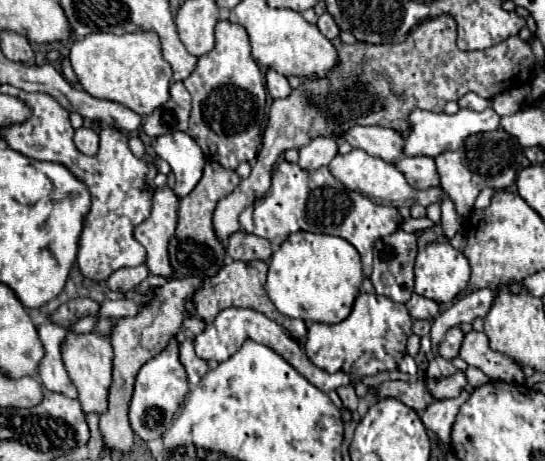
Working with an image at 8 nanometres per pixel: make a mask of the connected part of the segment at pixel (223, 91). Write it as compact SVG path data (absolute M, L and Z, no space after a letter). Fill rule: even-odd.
M219 20L215 38L215 48L199 58L197 68L183 82L193 96L189 136L201 146L209 162L219 162L225 170L235 170L241 162L255 162L261 144L259 126L265 116L265 80L251 56L245 28L229 20Z

